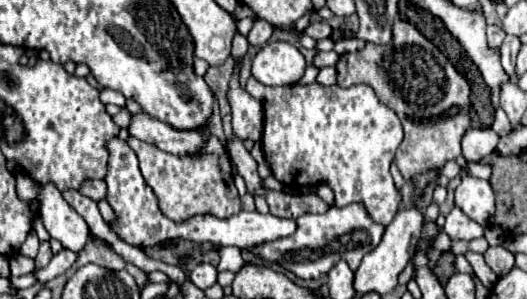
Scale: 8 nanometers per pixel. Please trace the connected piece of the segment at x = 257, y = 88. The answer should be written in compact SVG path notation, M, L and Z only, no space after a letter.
M250 77L244 89L264 107L264 131L262 131L264 159L270 165L272 175L282 185L286 185L288 189L302 189L324 183L334 191L336 207L362 203L368 217L374 223L388 225L394 219L400 203L400 193L394 187L389 170L398 145L402 143L404 132L396 113L376 97L370 85L354 85L342 89L338 85L324 87L318 81L314 81L312 85L294 83L282 87L266 87L258 83L254 77Z

